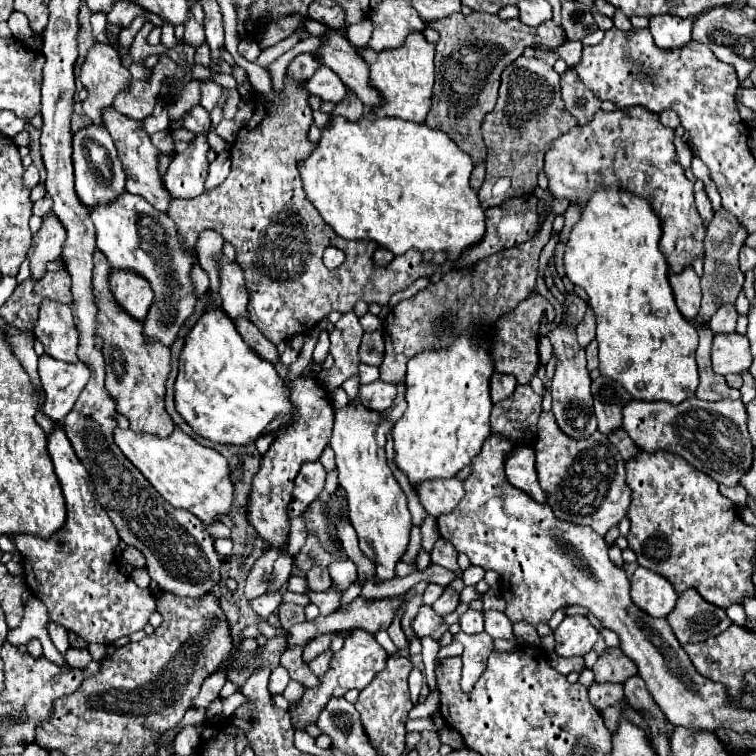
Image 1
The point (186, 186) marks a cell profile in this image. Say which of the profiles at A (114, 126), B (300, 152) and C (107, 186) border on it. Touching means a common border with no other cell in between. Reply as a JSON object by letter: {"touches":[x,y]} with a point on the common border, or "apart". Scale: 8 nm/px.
{"A":{"touches":[166,188]},"B":{"touches":[188,198]},"C":"apart"}

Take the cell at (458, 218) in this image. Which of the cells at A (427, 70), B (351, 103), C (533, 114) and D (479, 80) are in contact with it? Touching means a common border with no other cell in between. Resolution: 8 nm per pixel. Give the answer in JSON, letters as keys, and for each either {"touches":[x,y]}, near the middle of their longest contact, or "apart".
{"A":{"touches":[394,116]},"B":{"touches":[346,119]},"C":{"touches":[479,201]},"D":{"touches":[451,140]}}

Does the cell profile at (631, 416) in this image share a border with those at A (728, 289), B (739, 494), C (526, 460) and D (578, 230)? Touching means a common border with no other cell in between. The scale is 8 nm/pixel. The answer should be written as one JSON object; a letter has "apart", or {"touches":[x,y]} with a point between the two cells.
{"A":"apart","B":{"touches":[728,486]},"C":"apart","D":{"touches":[663,400]}}

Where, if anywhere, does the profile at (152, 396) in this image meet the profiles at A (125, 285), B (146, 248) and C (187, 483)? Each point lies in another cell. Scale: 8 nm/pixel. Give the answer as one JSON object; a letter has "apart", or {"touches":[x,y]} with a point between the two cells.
{"A":{"touches":[117,303]},"B":{"touches":[153,342]},"C":{"touches":[150,434]}}

